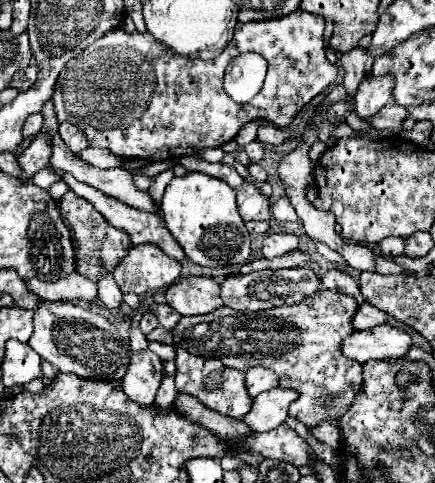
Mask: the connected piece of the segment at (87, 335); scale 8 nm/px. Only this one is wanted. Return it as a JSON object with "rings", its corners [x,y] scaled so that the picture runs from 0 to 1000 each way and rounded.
{"rings":[[[97,625],[78,650],[78,687],[64,712],[133,770],[202,787],[276,791],[294,766],[299,720],[271,679],[239,654],[152,625]]]}

